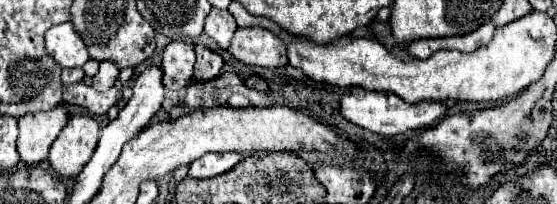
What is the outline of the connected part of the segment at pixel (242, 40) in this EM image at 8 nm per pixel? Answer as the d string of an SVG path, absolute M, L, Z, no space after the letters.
M248 27L236 29L232 43L228 47L232 57L248 65L260 67L284 67L288 63L286 45L268 29L262 27Z

